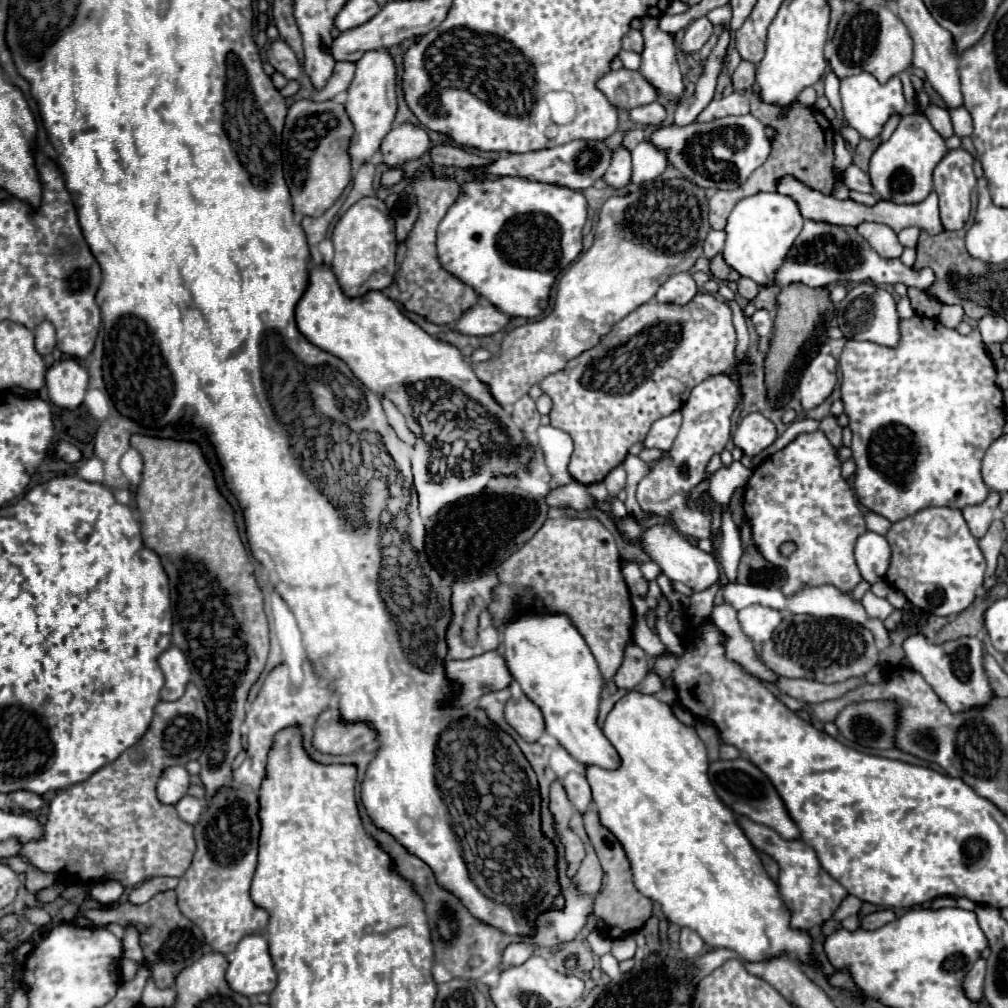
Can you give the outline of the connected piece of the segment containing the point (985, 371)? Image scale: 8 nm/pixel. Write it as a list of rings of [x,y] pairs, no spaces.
[[[914,316],[908,320],[900,320],[900,342],[896,348],[886,348],[874,342],[858,342],[858,340],[846,340],[846,346],[840,356],[840,370],[842,370],[842,384],[840,384],[840,394],[844,402],[844,412],[850,420],[850,430],[852,430],[852,458],[856,462],[856,478],[854,478],[854,490],[862,506],[868,510],[888,518],[890,522],[898,522],[906,516],[912,516],[920,508],[926,506],[948,506],[948,508],[966,508],[974,504],[982,504],[988,496],[988,486],[982,480],[980,474],[980,460],[986,452],[986,448],[1002,434],[1002,428],[1006,424],[1004,420],[1004,402],[1002,402],[1002,390],[996,386],[996,368],[986,352],[986,346],[980,338],[978,328],[972,328],[970,334],[962,336],[952,328],[946,328],[940,324],[936,318],[926,318],[926,316]]]

